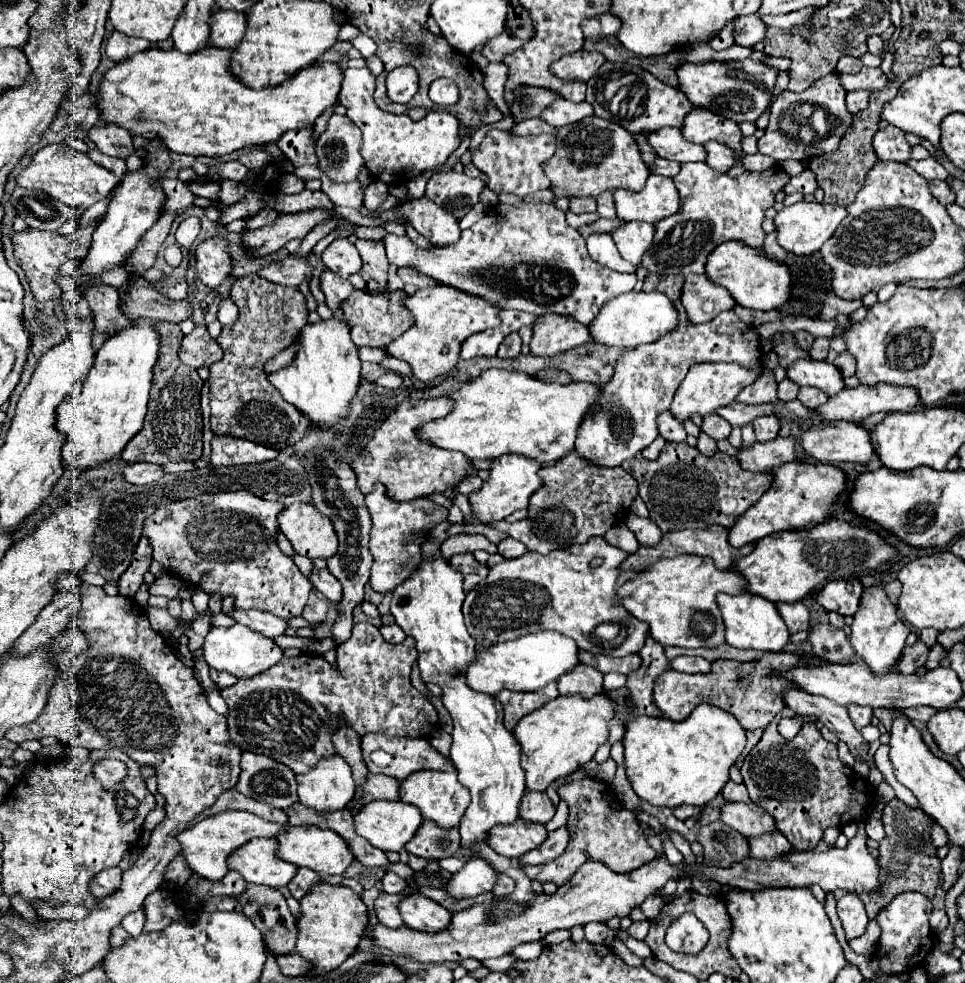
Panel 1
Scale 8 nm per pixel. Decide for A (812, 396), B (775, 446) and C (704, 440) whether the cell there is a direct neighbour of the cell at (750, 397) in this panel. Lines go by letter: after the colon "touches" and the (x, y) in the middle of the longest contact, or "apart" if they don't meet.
A: apart
B: apart
C: apart

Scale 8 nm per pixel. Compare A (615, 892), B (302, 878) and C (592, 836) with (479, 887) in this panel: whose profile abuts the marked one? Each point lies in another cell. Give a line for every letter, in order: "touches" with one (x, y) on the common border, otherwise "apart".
A: touches (489, 863)
B: apart
C: apart

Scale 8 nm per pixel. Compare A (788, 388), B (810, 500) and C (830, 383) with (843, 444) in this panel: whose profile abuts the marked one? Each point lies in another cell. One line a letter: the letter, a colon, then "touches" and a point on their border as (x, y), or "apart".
A: apart
B: touches (826, 462)
C: apart

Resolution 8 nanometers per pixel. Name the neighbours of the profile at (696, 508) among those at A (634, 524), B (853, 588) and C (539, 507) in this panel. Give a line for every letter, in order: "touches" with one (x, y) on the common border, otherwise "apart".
A: touches (655, 525)
B: apart
C: touches (633, 477)

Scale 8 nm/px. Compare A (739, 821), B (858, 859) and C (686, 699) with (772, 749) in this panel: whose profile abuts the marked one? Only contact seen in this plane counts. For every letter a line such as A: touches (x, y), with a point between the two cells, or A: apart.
A: touches (767, 813)
B: touches (802, 851)
C: touches (773, 717)

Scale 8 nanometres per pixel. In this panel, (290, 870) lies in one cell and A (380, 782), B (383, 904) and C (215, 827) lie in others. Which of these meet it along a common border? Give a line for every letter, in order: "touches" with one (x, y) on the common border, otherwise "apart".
A: apart
B: apart
C: touches (243, 844)

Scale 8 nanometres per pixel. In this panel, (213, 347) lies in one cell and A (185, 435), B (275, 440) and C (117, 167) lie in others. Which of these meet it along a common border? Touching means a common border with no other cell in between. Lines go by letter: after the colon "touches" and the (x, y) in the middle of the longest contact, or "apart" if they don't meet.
A: touches (179, 356)
B: touches (221, 349)
C: apart

